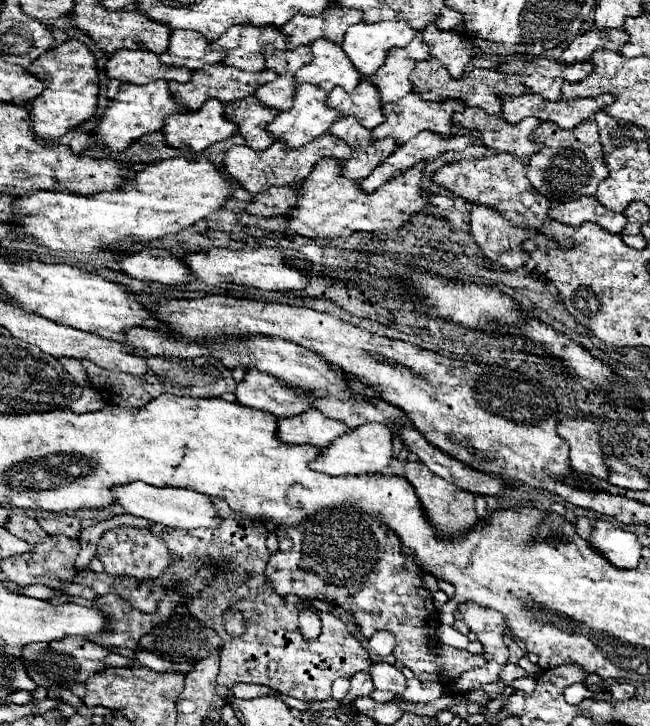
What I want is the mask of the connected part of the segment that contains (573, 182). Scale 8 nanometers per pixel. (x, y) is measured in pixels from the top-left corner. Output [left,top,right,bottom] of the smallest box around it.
[527,120,607,202]

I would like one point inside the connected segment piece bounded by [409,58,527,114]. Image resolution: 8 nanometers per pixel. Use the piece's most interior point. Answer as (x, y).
(483, 87)

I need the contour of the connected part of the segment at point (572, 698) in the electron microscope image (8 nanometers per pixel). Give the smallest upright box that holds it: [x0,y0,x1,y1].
[565,684,591,704]

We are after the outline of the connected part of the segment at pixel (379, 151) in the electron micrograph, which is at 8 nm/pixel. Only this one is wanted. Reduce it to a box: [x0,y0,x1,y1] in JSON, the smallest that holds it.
[327,116,397,182]

